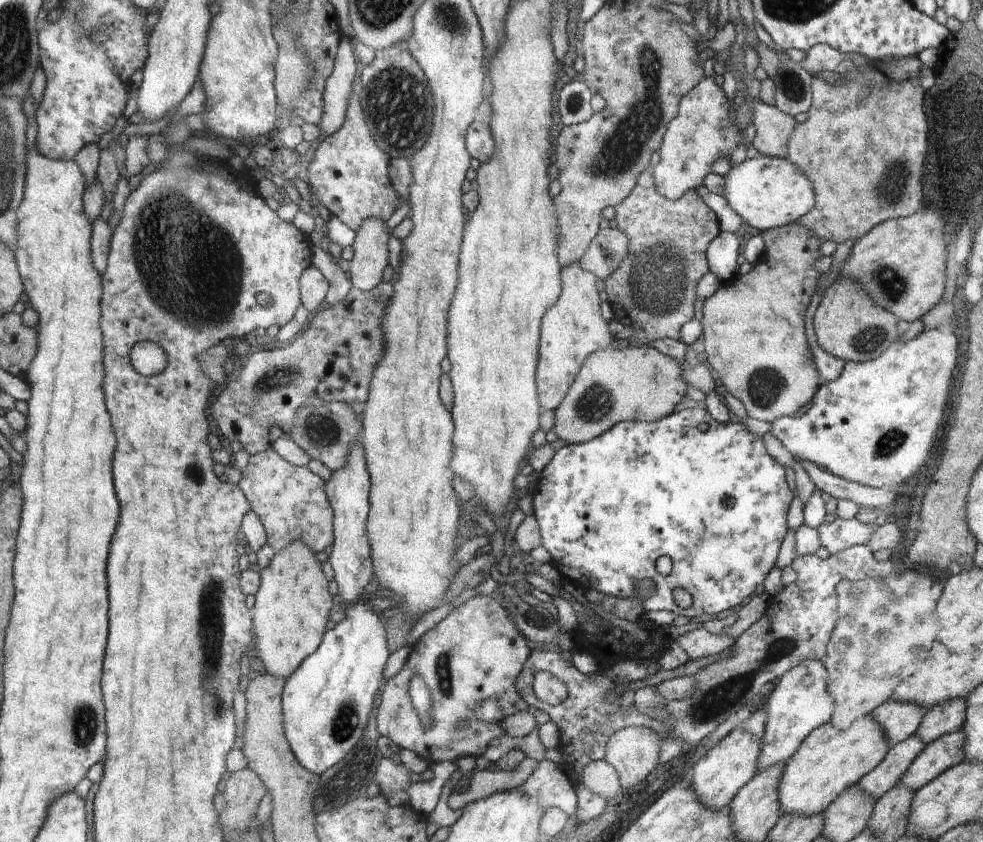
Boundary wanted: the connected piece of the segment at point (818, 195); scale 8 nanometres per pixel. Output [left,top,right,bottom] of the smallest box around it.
[786,56,928,245]

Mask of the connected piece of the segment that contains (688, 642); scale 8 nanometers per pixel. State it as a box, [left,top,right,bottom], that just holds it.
[677,628,736,661]

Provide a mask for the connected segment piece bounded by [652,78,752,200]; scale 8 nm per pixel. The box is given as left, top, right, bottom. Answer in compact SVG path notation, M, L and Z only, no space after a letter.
M704 78L700 85L682 99L679 114L668 126L663 138L660 162L653 167L652 172L658 190L666 198L679 200L684 197L684 194L704 183L704 178L711 172L712 164L718 158L731 156L740 144L745 147L752 145L750 129L743 131L740 124L732 120L732 114L736 114L737 109L714 78Z

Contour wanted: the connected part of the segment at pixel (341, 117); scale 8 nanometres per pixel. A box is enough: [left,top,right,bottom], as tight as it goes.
[318,37,357,137]

